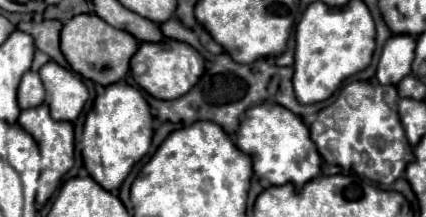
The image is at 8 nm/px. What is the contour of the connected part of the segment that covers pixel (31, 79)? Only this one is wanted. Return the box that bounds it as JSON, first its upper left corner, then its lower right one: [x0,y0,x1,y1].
[17,71,45,109]

